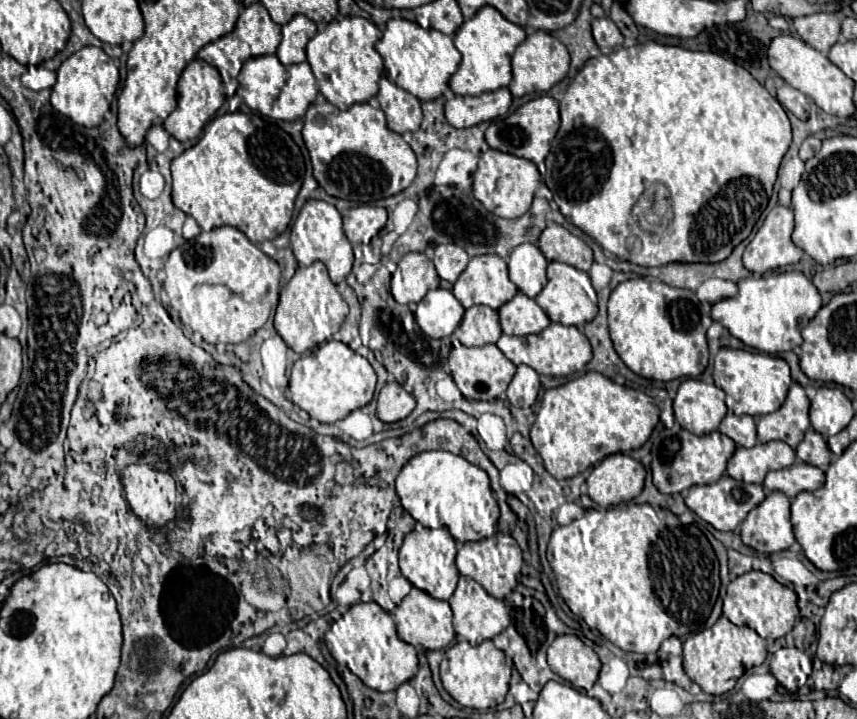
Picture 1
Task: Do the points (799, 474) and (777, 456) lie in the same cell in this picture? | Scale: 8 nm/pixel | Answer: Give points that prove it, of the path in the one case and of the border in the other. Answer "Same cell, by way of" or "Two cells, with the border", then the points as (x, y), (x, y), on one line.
Two cells, with the border (762, 484), (762, 482), (765, 480), (765, 477), (767, 476), (767, 473), (791, 467), (791, 465), (794, 465), (796, 462), (798, 462), (798, 460)

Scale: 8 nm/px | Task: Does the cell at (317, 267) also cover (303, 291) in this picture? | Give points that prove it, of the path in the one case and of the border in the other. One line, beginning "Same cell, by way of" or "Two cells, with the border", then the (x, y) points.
Same cell, by way of (308, 273)

